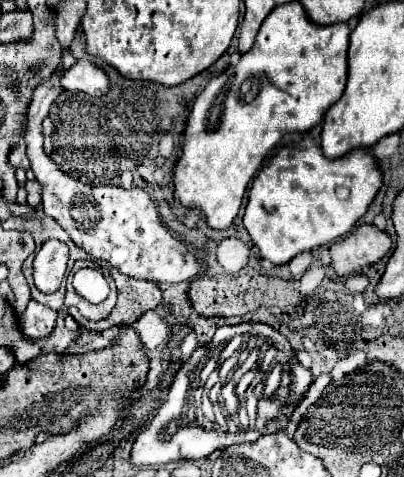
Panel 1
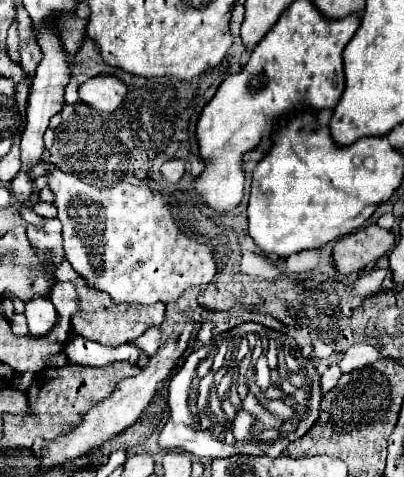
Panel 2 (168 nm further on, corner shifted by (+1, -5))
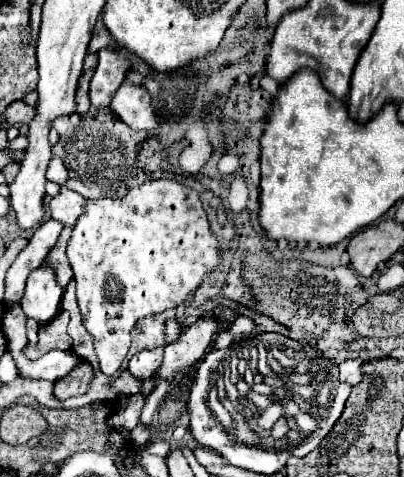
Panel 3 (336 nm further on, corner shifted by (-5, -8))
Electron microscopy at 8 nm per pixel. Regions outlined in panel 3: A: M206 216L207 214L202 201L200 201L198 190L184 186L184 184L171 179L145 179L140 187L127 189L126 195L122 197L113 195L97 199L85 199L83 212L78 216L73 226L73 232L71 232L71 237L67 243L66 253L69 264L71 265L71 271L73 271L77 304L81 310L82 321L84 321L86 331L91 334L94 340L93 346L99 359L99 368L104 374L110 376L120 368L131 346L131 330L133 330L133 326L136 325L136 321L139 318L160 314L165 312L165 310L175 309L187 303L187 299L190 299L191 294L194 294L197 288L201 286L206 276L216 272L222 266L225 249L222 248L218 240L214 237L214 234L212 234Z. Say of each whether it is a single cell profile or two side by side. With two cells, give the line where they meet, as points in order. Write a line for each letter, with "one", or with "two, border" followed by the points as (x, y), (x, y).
A: one

